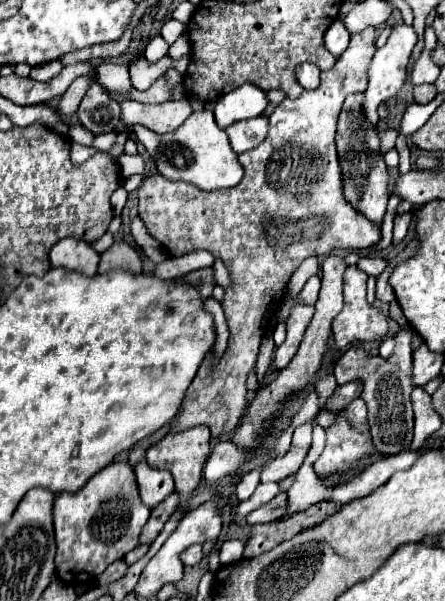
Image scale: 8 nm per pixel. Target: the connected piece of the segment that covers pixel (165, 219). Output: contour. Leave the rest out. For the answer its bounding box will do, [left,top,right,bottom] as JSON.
[137,27,381,437]

